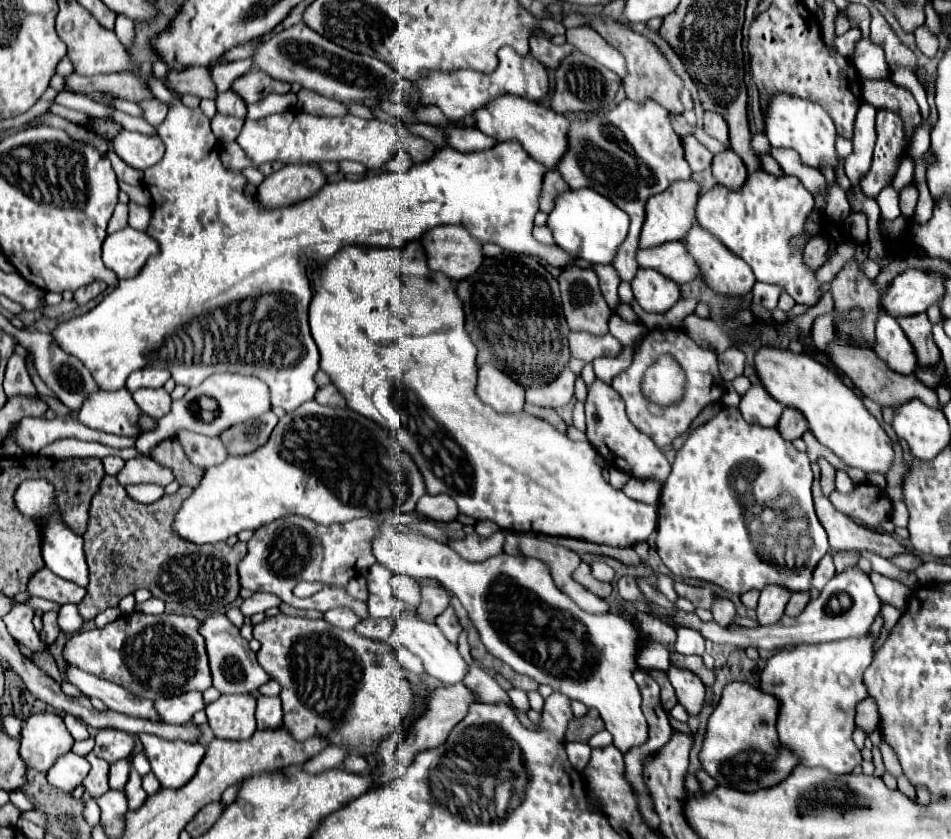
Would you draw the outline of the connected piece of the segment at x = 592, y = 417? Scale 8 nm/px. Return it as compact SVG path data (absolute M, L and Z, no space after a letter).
M594 380L594 384L588 386L588 398L584 402L586 408L586 434L588 440L592 442L592 446L598 450L598 454L612 464L614 468L626 472L632 478L650 478L650 476L658 476L662 482L668 478L670 474L670 464L666 460L666 456L660 452L660 448L640 430L636 430L636 426L628 420L626 410L624 410L624 400L620 394L616 394L616 390L602 382L602 380Z

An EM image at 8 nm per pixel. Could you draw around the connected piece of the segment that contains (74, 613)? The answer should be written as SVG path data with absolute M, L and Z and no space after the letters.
M64 604L60 608L60 614L58 614L58 624L64 632L78 632L80 626L82 626L82 616L78 612L78 606L76 604Z

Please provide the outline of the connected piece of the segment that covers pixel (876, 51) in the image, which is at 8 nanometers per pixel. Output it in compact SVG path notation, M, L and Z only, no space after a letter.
M870 40L866 42L858 42L852 54L852 62L858 68L862 78L888 78L890 68L886 66L884 54L880 46L874 46Z

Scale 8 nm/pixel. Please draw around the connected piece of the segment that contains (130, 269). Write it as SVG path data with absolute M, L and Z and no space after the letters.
M122 228L106 236L102 246L104 264L118 276L118 280L134 278L144 262L158 252L158 244L146 232Z

